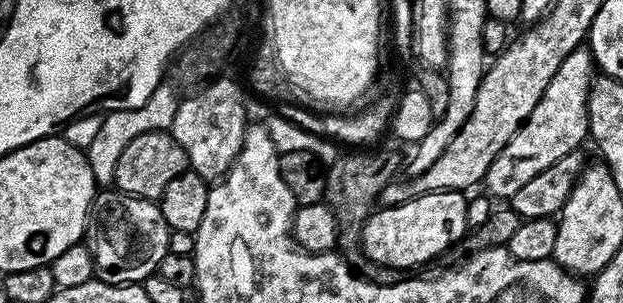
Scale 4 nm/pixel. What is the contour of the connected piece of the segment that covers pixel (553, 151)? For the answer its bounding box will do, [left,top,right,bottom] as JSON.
[485,46,593,201]

